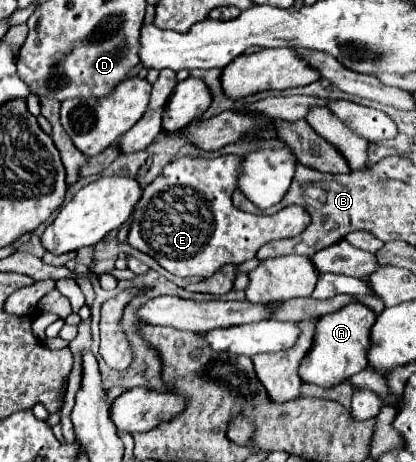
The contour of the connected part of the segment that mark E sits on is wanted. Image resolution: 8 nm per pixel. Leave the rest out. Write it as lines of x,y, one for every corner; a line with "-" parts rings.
237,155
179,159
165,165
163,173
143,191
135,205
129,245
151,255
163,269
177,277
207,279
223,265
253,259
267,241
295,237
307,229
311,217
299,205
289,205
271,217
257,217
233,207
231,193
237,183
237,167

